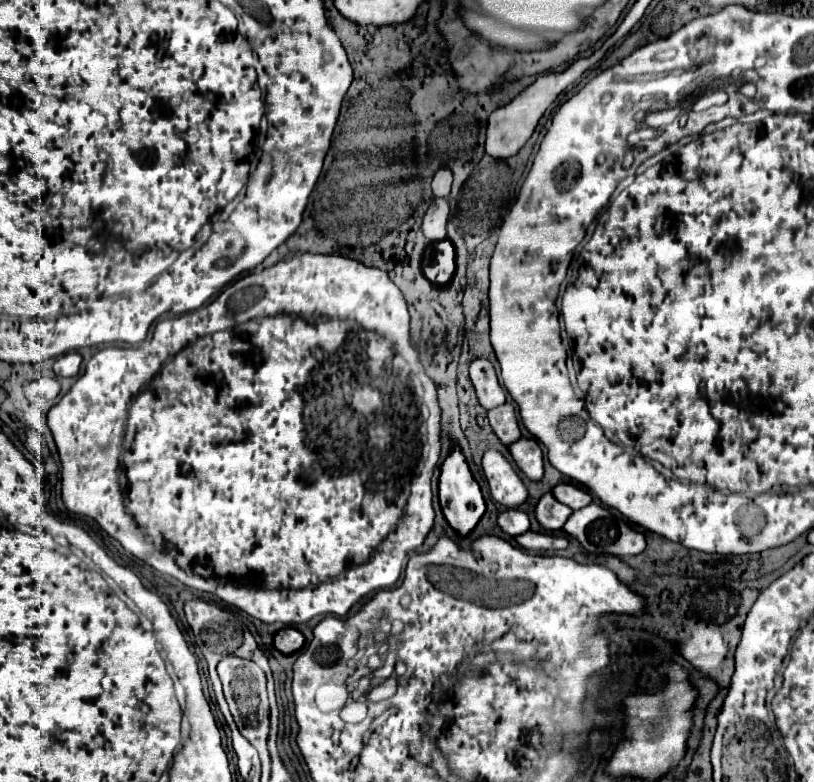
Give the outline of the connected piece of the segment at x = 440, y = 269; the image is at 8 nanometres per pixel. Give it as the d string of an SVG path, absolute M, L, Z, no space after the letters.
M448 239L434 244L435 260L430 274L434 275L433 284L447 284L455 273L455 248Z

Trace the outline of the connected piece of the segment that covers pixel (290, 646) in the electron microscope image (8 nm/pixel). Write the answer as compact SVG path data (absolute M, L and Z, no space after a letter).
M288 626L288 628L282 628L274 634L274 646L282 654L294 654L304 646L304 636L296 628Z

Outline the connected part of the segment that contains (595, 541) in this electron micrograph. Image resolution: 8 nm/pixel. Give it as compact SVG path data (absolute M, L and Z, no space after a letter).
M590 504L586 508L576 510L564 524L564 532L574 536L590 554L612 554L612 556L626 558L626 556L640 554L646 548L646 540L642 532L634 530L630 522L616 510L600 504Z

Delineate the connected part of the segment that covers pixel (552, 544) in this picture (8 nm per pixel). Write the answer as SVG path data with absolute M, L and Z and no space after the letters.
M524 532L522 536L516 536L516 542L530 550L530 552L544 552L544 550L564 550L568 548L568 538L566 536L556 536L556 534L544 534L544 532Z

